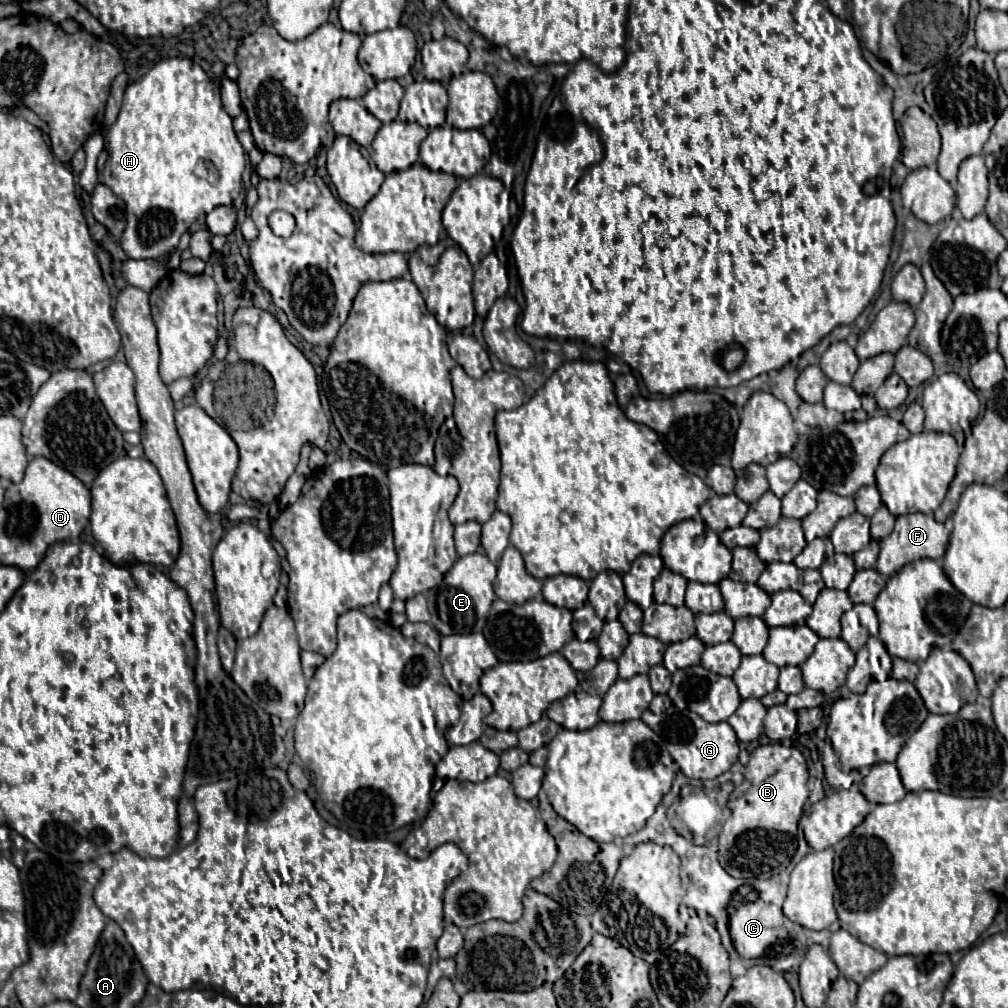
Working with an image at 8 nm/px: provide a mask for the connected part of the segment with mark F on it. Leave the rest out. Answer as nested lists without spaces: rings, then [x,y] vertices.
[[[926,513],[900,515],[896,519],[896,527],[894,527],[892,535],[888,535],[880,541],[880,555],[878,555],[876,569],[882,575],[894,575],[902,565],[906,565],[906,561],[910,563],[910,561],[924,559],[924,557],[942,559],[946,547],[948,547],[948,531],[932,515],[926,515]]]

